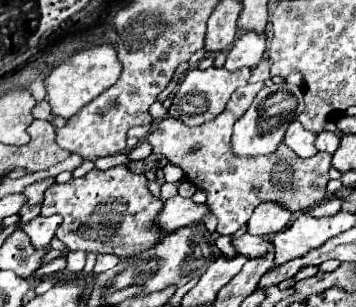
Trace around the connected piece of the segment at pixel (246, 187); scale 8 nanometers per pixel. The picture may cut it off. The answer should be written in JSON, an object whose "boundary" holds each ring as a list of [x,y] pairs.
{"boundary":[[[259,84],[237,88],[225,112],[203,126],[189,128],[181,120],[169,116],[157,122],[147,136],[147,142],[153,146],[153,154],[163,154],[171,164],[179,166],[185,172],[185,178],[189,178],[191,184],[205,190],[207,206],[219,220],[219,234],[237,232],[261,202],[279,202],[293,214],[297,214],[321,204],[321,200],[327,195],[331,156],[325,152],[317,152],[315,156],[305,160],[293,154],[293,150],[289,150],[285,144],[281,144],[273,154],[261,158],[237,158],[231,152],[233,124],[245,114],[261,88],[263,86]]]}

